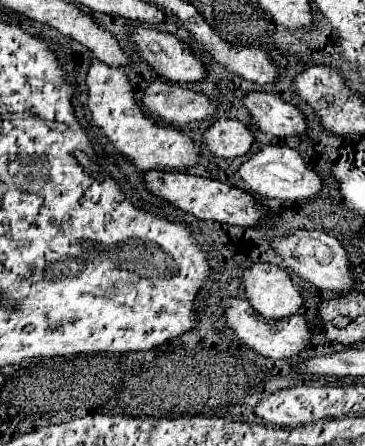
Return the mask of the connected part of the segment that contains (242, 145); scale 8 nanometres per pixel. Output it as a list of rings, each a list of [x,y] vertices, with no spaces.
[[[218,119],[204,131],[204,145],[216,157],[244,157],[252,151],[256,137],[246,123]]]

